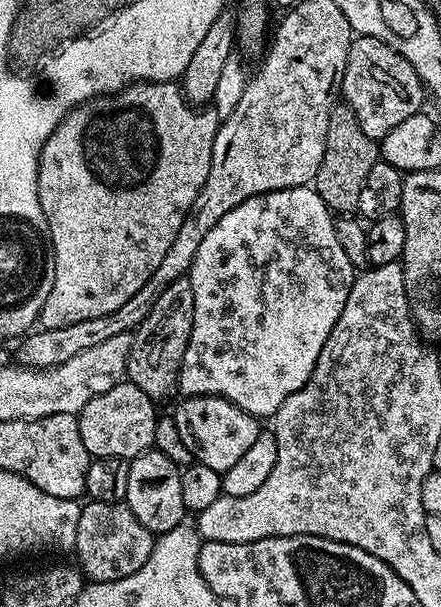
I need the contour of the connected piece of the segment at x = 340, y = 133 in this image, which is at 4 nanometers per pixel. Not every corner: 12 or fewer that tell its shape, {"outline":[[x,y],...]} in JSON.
{"outline":[[334,106],[312,187],[350,215],[379,142],[350,106]]}

